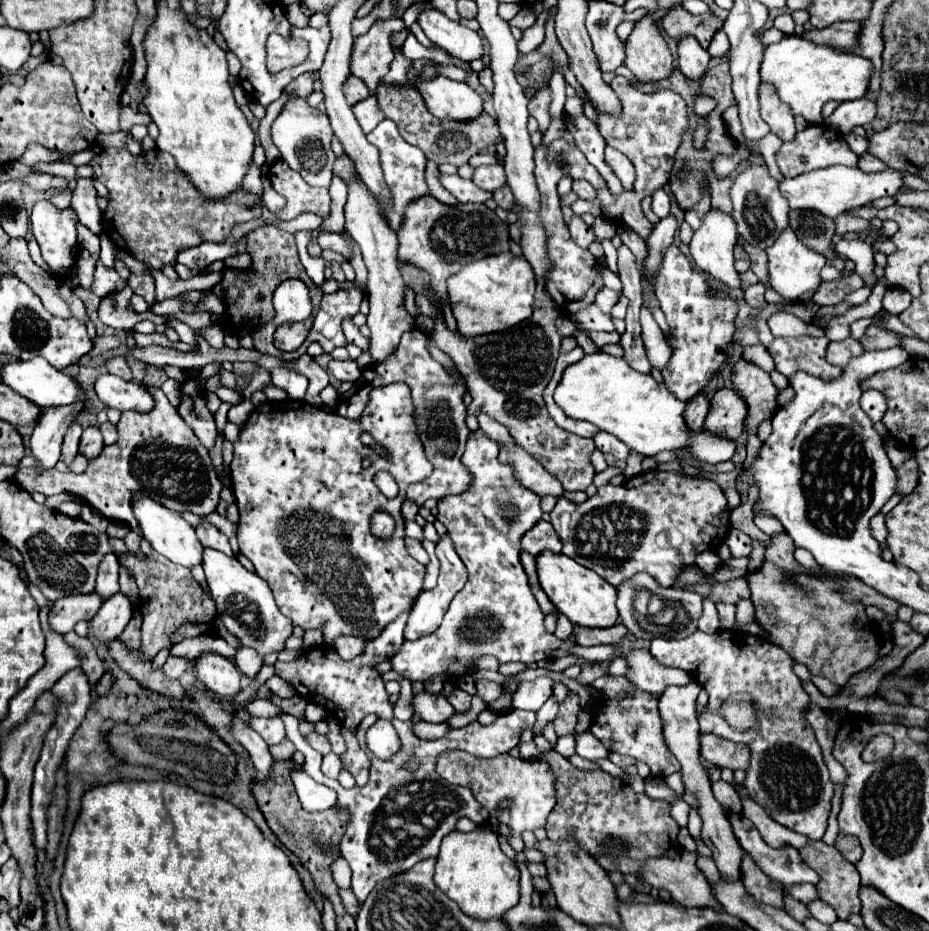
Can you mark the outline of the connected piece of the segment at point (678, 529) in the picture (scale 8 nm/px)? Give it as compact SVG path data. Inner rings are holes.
M644 471L624 485L604 485L596 491L596 495L588 497L584 503L572 503L568 499L560 499L550 513L550 523L564 543L562 553L578 561L580 565L592 569L602 579L612 585L620 585L624 579L630 579L638 571L650 573L660 585L670 587L688 565L696 563L696 555L708 549L718 549L722 541L728 537L730 529L730 509L724 491L718 483L708 479L694 477L678 477L666 471Z

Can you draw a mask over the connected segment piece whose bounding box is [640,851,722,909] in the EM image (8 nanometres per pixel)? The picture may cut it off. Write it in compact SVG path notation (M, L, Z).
M684 851L674 859L650 857L644 867L640 867L640 875L644 875L652 887L666 889L672 899L684 907L722 909L720 903L708 895L708 881L696 867L696 853Z

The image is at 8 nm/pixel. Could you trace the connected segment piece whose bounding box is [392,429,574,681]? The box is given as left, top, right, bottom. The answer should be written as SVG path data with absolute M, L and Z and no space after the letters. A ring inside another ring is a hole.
M482 429L472 431L466 443L466 451L462 455L464 465L472 471L474 483L468 491L460 495L446 495L438 501L436 519L444 523L448 529L454 549L464 561L468 569L468 583L464 589L452 599L442 625L428 637L416 639L416 641L404 641L400 651L392 657L392 667L396 673L408 677L410 681L426 681L434 675L448 675L448 677L462 677L464 673L472 671L472 657L476 655L494 655L500 663L508 661L522 661L522 663L538 663L538 661L552 661L556 657L570 655L570 649L574 647L574 639L560 641L558 637L546 633L544 629L544 613L540 611L530 585L528 577L524 573L524 567L520 563L520 539L526 531L530 531L542 517L540 509L540 497L532 493L530 489L522 487L516 477L514 469L510 465L504 465L498 461L500 445L494 439L488 439Z

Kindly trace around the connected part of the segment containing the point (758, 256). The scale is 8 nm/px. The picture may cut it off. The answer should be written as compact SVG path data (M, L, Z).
M738 239L738 243L744 247L744 251L748 253L748 257L750 257L750 269L756 273L756 277L758 277L758 281L760 283L764 283L766 287L770 287L770 283L768 283L768 259L766 259L766 251L762 251L762 249L756 249L756 247L752 247L752 245L748 245L746 247L746 243L744 243L744 239Z

